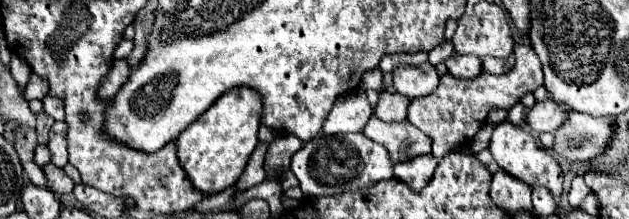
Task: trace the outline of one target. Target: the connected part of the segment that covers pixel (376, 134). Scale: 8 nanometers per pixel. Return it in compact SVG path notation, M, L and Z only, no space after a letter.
M372 117L364 127L364 135L368 139L384 145L388 151L388 157L394 165L398 161L406 163L420 155L430 153L430 137L420 133L408 121L384 123L384 121L378 121L376 117Z

